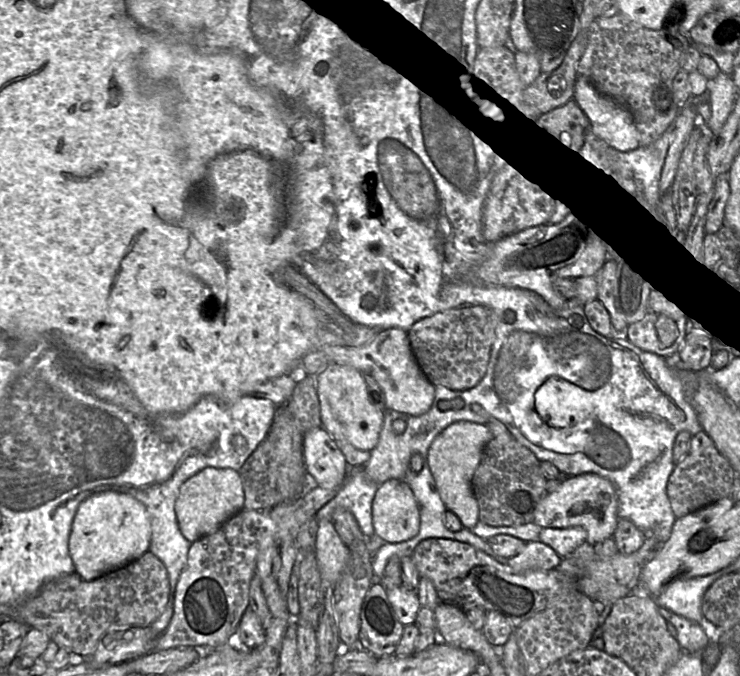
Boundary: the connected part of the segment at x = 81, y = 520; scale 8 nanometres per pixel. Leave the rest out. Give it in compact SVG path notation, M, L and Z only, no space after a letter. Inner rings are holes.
M103 492L85 499L78 506L69 536L69 554L75 572L92 581L140 558L149 551L151 518L139 500L130 494Z

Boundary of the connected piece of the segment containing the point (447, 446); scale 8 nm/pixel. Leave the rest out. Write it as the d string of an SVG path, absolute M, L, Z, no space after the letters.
M460 421L442 431L429 448L428 465L439 495L446 508L456 514L467 529L472 529L479 522L479 506L472 488L472 477L484 447L493 438L493 432L486 425Z

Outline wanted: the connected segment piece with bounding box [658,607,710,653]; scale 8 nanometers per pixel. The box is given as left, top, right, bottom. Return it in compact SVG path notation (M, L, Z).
M661 607L658 611L666 622L674 625L682 652L701 653L708 646L710 640L702 625Z

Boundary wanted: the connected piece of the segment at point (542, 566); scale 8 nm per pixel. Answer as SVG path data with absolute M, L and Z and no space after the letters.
M529 541L519 554L509 559L508 566L516 573L523 573L556 568L561 560L561 556L549 545L541 541Z

